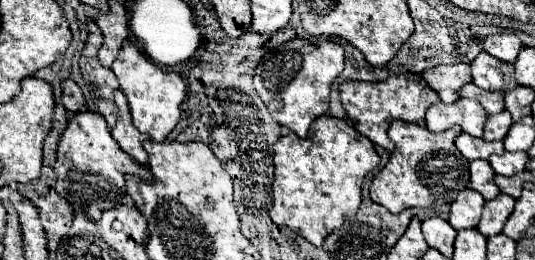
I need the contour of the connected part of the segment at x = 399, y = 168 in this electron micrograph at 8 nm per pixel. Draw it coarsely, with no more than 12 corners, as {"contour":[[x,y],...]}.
{"contour":[[394,120],[370,198],[392,214],[470,186],[462,130]]}

